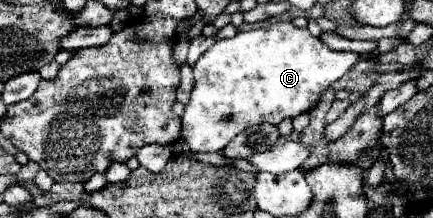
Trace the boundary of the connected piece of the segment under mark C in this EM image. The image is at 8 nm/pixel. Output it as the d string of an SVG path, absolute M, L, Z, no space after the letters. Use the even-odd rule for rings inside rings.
M275 22L265 28L255 28L249 32L237 32L229 40L215 42L193 66L193 90L185 112L181 116L181 140L193 152L219 152L229 144L239 132L255 124L279 124L285 118L295 118L309 112L321 92L339 80L355 62L361 60L357 52L335 52L327 48L319 38L311 36L307 28L295 28L291 22Z

